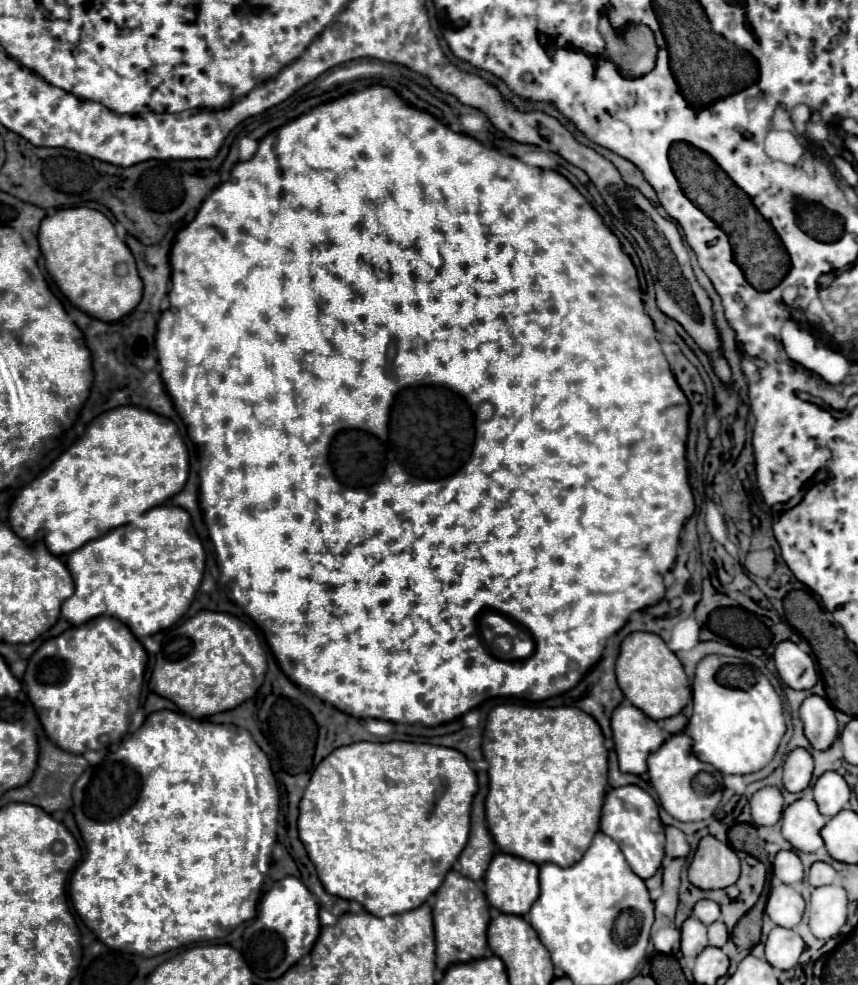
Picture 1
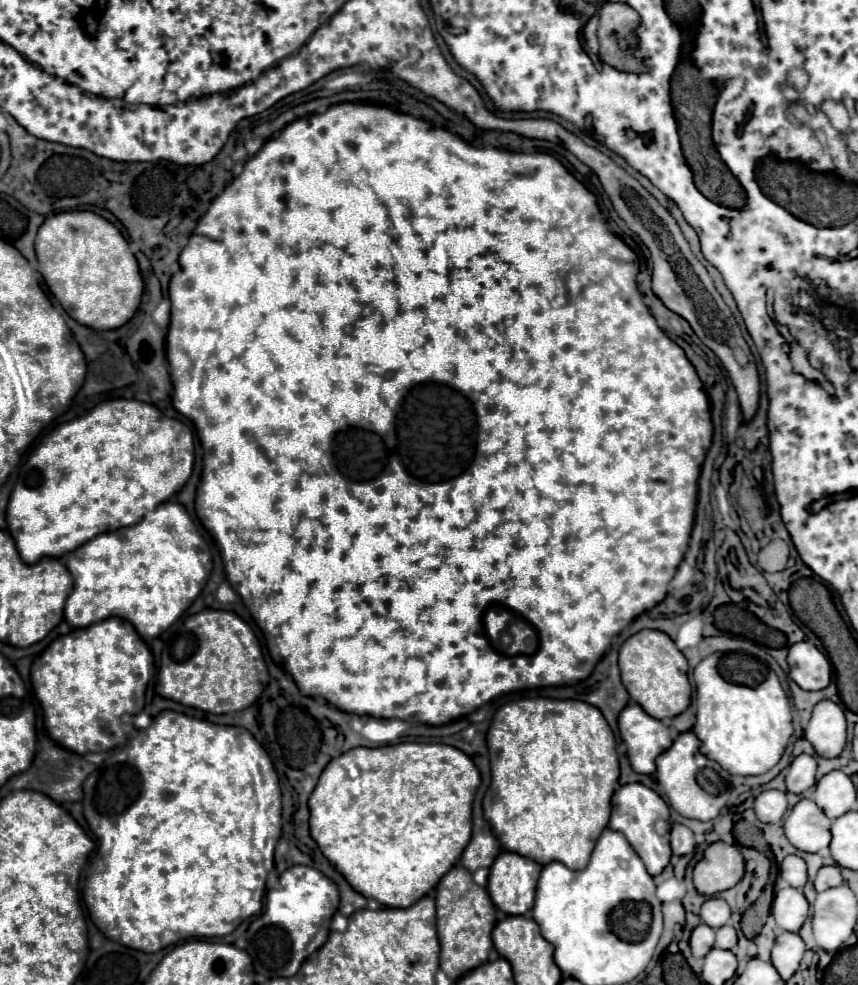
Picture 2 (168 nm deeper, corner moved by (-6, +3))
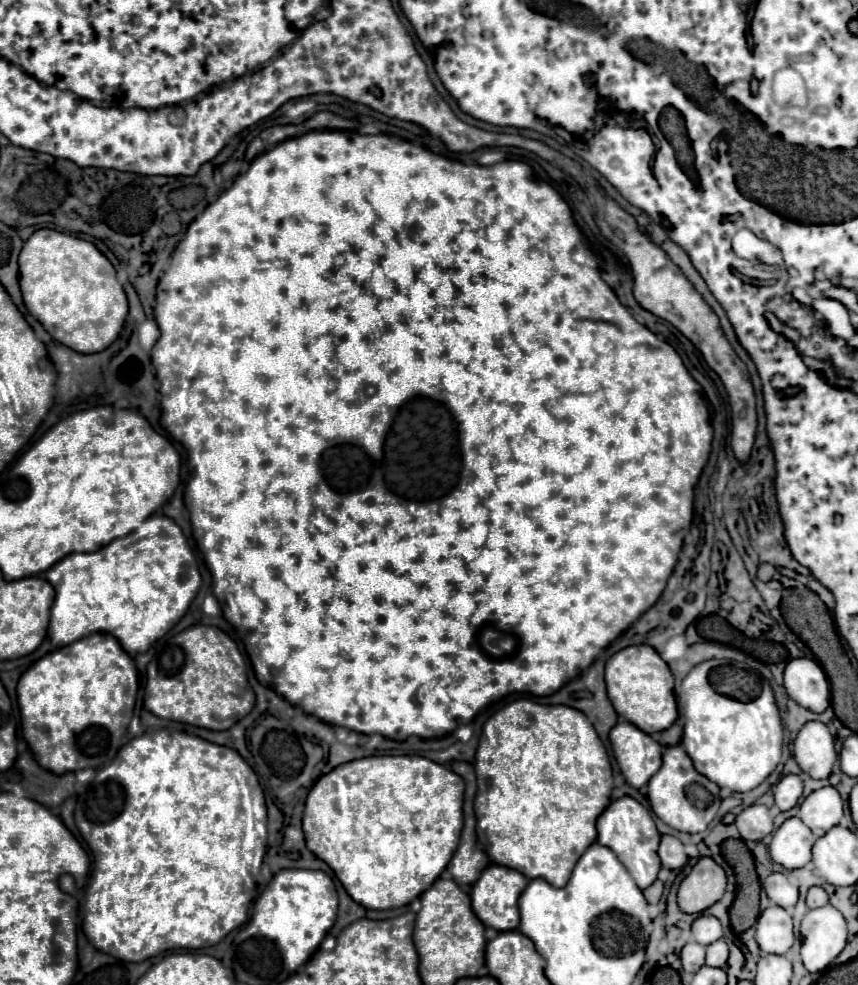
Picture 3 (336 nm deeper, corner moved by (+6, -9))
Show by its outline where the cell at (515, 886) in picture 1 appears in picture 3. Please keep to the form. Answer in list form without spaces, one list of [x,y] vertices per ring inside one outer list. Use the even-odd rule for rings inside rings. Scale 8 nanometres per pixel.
[[[489,865],[473,885],[473,891],[471,891],[473,913],[485,927],[493,927],[497,931],[515,931],[519,927],[517,899],[525,887],[527,887],[527,877],[521,875],[519,871],[513,871],[501,865]]]

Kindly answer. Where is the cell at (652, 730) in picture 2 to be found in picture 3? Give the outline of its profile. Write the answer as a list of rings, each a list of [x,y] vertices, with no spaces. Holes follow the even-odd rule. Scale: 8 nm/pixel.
[[[623,721],[611,729],[609,739],[615,761],[631,787],[643,787],[659,771],[663,747],[641,729]]]

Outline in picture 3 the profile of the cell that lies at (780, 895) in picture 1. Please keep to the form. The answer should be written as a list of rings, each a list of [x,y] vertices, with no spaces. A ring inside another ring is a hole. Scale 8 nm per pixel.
[[[777,905],[767,907],[755,925],[755,939],[765,955],[785,955],[795,941],[789,913]]]

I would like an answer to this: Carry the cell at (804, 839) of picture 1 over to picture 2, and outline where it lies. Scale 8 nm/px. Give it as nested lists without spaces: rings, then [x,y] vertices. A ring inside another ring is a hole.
[[[801,799],[785,819],[785,835],[799,851],[817,853],[829,847],[831,819],[813,799]]]

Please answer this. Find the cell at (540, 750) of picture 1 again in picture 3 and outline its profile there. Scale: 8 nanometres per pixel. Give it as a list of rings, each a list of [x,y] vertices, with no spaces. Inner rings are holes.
[[[519,699],[509,703],[507,707],[503,707],[499,713],[495,713],[483,727],[481,733],[481,741],[477,747],[477,759],[475,759],[475,773],[477,773],[477,797],[475,797],[475,815],[477,815],[477,831],[481,831],[481,841],[485,843],[485,851],[489,855],[489,859],[497,865],[503,867],[513,867],[517,871],[521,871],[527,879],[545,879],[547,883],[551,883],[553,887],[563,887],[569,881],[569,875],[577,863],[577,859],[585,853],[585,849],[597,839],[597,817],[603,813],[603,809],[611,803],[609,793],[613,789],[613,771],[611,771],[611,763],[607,757],[607,751],[601,743],[601,739],[597,737],[593,725],[589,723],[589,719],[573,707],[567,705],[539,705],[535,701],[529,699]]]

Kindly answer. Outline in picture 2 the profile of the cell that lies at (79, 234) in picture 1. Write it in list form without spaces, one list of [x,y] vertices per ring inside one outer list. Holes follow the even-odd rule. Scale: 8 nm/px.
[[[65,211],[45,219],[35,239],[35,251],[39,259],[39,269],[51,293],[59,299],[65,311],[71,311],[71,317],[81,325],[93,329],[113,329],[125,325],[135,315],[143,295],[143,279],[137,259],[131,253],[123,233],[101,215],[93,211]]]

